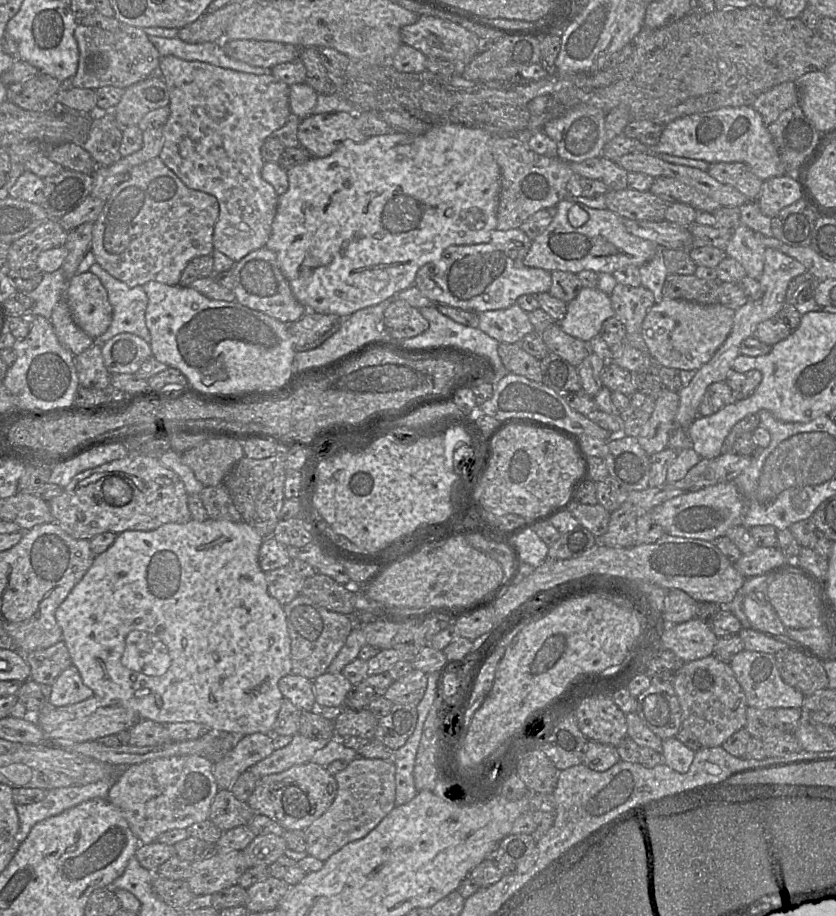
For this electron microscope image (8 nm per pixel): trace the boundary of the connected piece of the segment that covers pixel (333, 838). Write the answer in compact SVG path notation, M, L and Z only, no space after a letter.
M358 757L348 766L335 774L338 784L336 797L328 810L316 819L307 829L307 853L323 862L346 844L365 837L395 807L396 768L392 761Z

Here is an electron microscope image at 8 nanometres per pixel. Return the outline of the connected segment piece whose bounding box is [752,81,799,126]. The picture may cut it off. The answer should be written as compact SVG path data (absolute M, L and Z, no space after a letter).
M788 81L760 94L752 107L761 115L764 125L768 126L794 105L799 105L799 93L795 82Z

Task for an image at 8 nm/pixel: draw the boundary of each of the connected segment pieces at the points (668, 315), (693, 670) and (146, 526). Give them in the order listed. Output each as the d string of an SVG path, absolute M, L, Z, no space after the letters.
M683 299L658 300L647 312L641 335L657 365L678 370L698 370L724 343L733 326L734 310L715 304L698 304Z
M713 655L686 662L676 673L673 687L682 710L682 726L697 737L702 747L721 746L745 727L746 697L728 663Z
M129 453L123 458L104 463L76 474L60 495L48 503L54 522L75 539L91 540L104 532L117 535L127 530L151 531L165 523L186 523L192 519L187 491L179 476L161 464L157 457Z

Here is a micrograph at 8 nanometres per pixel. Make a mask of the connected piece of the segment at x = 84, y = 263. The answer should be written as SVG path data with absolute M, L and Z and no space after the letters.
M88 251L77 268L77 274L90 271L105 287L112 306L112 321L104 334L94 339L103 344L121 333L132 333L150 344L151 336L146 326L145 312L148 298L142 286L129 287L124 282L106 272L95 260L92 251Z

